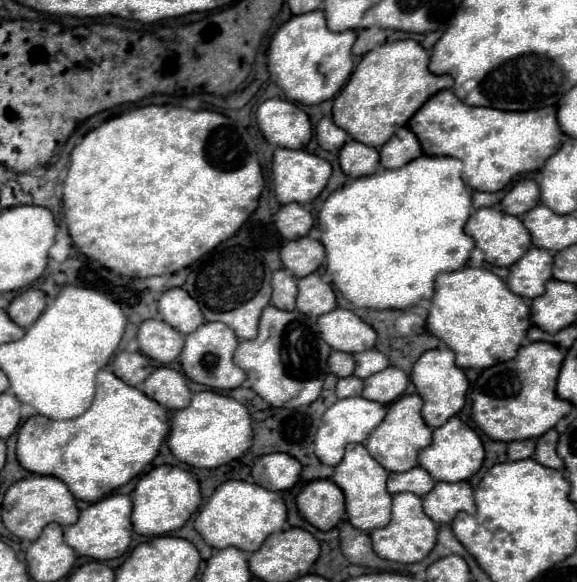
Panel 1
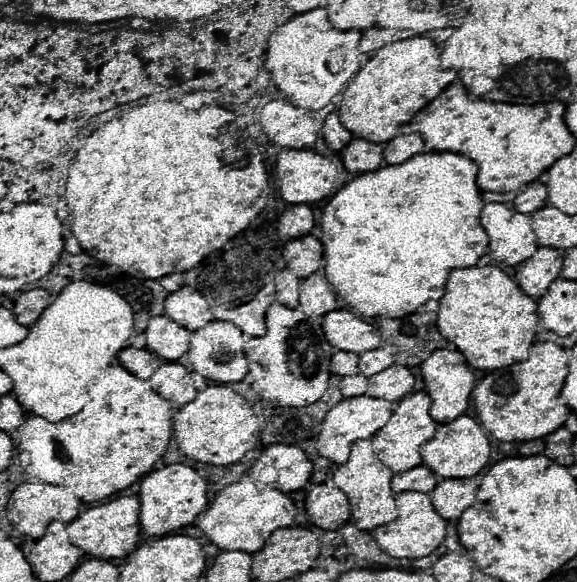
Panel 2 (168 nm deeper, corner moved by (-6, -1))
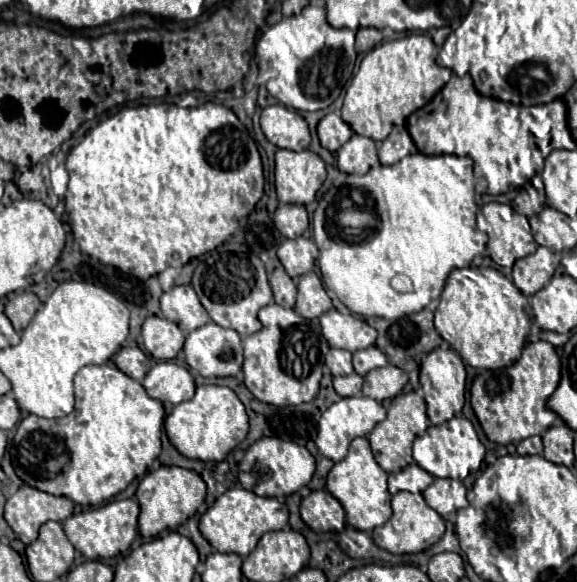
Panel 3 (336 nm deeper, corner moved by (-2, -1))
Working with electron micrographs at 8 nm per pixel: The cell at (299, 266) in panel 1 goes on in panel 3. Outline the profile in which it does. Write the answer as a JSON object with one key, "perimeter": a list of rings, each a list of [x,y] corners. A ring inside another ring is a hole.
{"perimeter":[[[300,236],[294,240],[284,240],[278,246],[276,256],[282,262],[282,266],[286,268],[286,272],[296,280],[298,276],[302,276],[314,268],[318,248],[314,246],[314,242],[310,238]]]}

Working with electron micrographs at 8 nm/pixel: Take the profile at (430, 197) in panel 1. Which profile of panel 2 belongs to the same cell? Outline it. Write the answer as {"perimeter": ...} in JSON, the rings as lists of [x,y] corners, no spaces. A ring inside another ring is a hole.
{"perimeter":[[[422,152],[418,156],[412,156],[410,160],[406,160],[404,164],[398,166],[382,166],[374,172],[366,172],[356,176],[352,182],[348,182],[346,186],[342,186],[332,200],[323,208],[320,225],[326,240],[324,240],[324,270],[326,270],[326,278],[328,282],[335,288],[337,296],[345,301],[345,308],[353,314],[362,316],[363,318],[388,317],[402,318],[402,314],[414,312],[416,308],[420,308],[424,302],[428,300],[440,300],[444,294],[444,284],[446,284],[446,276],[450,270],[454,268],[470,268],[476,264],[476,260],[486,252],[488,248],[488,236],[484,232],[484,228],[480,226],[480,212],[482,212],[482,202],[480,202],[480,190],[476,186],[476,172],[478,172],[478,164],[474,164],[470,158],[462,156],[462,154],[452,154],[452,152]]]}

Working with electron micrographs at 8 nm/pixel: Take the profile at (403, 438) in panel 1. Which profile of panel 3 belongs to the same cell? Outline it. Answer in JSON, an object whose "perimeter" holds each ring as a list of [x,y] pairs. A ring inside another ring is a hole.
{"perimeter":[[[414,390],[408,394],[396,396],[388,408],[386,420],[376,424],[376,428],[368,436],[370,446],[372,446],[372,454],[374,454],[376,462],[380,464],[380,468],[386,472],[398,472],[398,470],[406,468],[408,464],[412,464],[414,462],[412,442],[416,436],[424,434],[426,428],[428,428],[428,416],[426,416],[424,396],[420,392],[414,392]]]}

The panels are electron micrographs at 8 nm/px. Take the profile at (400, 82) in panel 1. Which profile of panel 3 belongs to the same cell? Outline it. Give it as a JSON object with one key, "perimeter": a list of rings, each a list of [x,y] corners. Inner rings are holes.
{"perimeter":[[[416,32],[400,39],[381,43],[364,56],[359,70],[350,81],[344,96],[342,120],[346,120],[346,124],[350,124],[350,128],[360,136],[368,136],[372,140],[384,140],[390,134],[392,126],[404,124],[404,120],[412,112],[428,104],[448,80],[450,80],[450,70],[436,64],[436,46],[428,34]]]}

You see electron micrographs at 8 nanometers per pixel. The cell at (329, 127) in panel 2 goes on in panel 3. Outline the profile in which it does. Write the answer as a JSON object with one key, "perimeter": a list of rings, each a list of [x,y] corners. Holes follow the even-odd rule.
{"perimeter":[[[334,112],[326,114],[320,122],[318,122],[318,138],[322,148],[336,152],[346,140],[350,140],[352,136],[352,128]]]}

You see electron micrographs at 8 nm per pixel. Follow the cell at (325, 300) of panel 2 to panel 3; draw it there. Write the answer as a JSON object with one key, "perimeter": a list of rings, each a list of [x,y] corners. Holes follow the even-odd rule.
{"perimeter":[[[314,272],[302,274],[298,280],[298,296],[296,296],[296,312],[304,318],[318,318],[320,314],[332,308],[332,300],[326,294],[320,278]]]}

